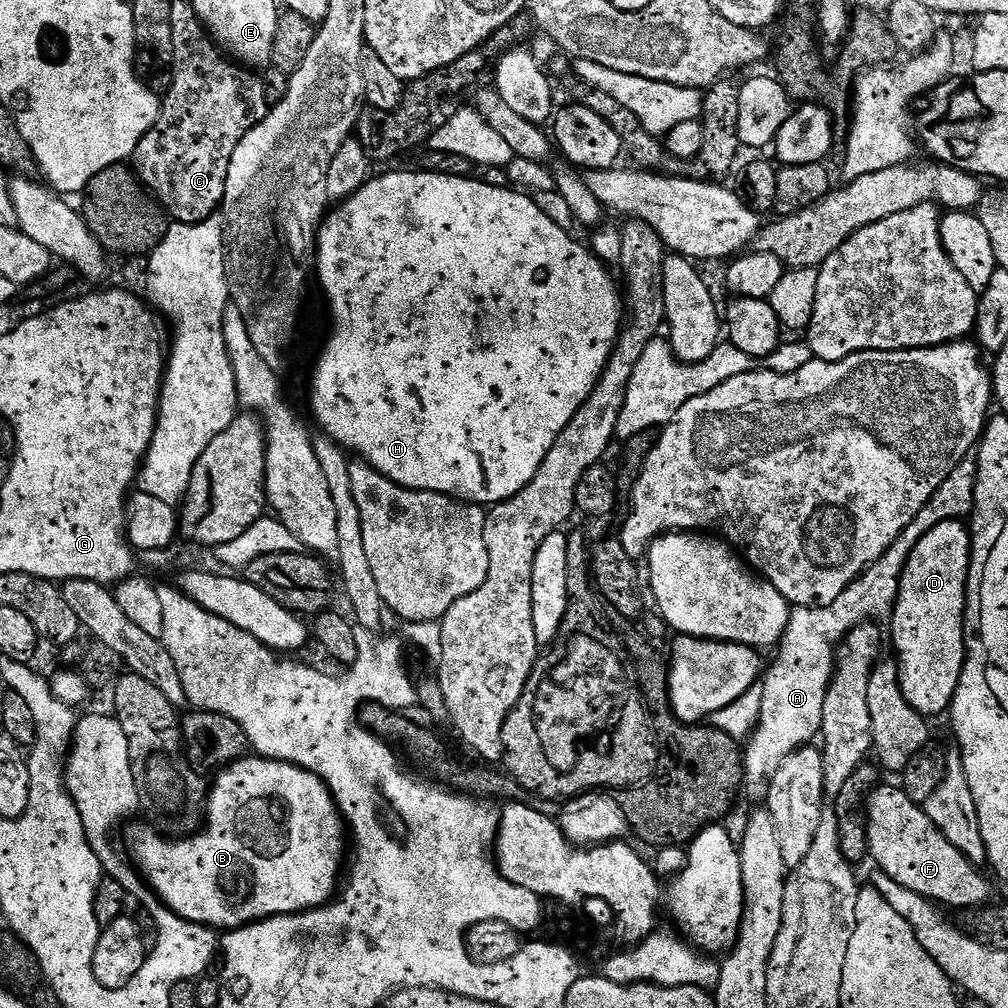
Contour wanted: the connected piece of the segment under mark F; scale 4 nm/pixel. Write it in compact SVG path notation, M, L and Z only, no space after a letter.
M877 787L869 795L866 809L870 856L873 861L876 859L875 867L894 878L898 886L906 886L906 890L914 890L914 894L922 894L922 898L945 909L979 910L985 907L993 899L993 881L988 881L980 873L983 871L972 864L970 858L958 850L958 846L946 842L946 834L930 822L923 807L913 802L904 793L903 787L884 787Z

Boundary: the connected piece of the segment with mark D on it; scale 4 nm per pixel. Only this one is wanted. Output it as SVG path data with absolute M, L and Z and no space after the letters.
M951 520L942 522L942 526L934 526L934 530L930 530L918 546L914 546L904 567L900 593L890 617L892 644L900 651L898 667L902 694L906 694L906 702L910 702L910 706L926 718L933 718L939 712L947 713L960 685L966 659L964 607L968 605L968 567L971 561L972 537L969 529L961 521Z

